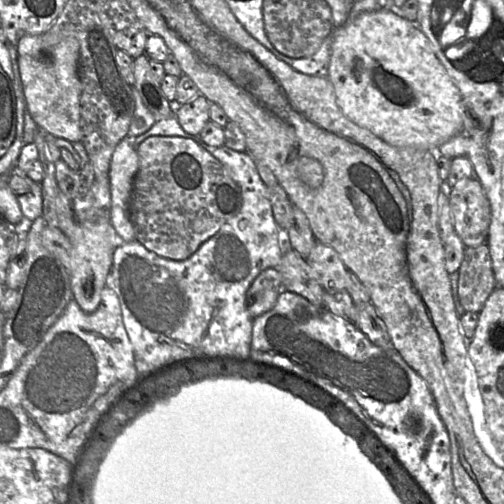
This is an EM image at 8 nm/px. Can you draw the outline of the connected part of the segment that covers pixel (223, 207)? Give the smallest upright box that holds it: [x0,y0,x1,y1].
[130,136,242,261]

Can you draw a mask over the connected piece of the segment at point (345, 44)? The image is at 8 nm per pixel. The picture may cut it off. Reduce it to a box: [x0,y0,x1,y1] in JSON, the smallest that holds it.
[327,8,465,150]

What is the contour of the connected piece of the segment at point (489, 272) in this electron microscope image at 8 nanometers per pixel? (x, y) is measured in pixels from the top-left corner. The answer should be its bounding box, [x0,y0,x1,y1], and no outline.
[458,243,495,313]

